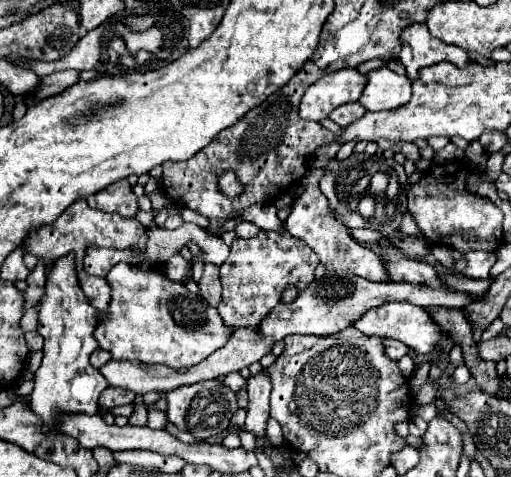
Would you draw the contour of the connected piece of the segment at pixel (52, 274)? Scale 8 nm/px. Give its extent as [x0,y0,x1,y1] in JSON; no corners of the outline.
[30,257,108,431]

